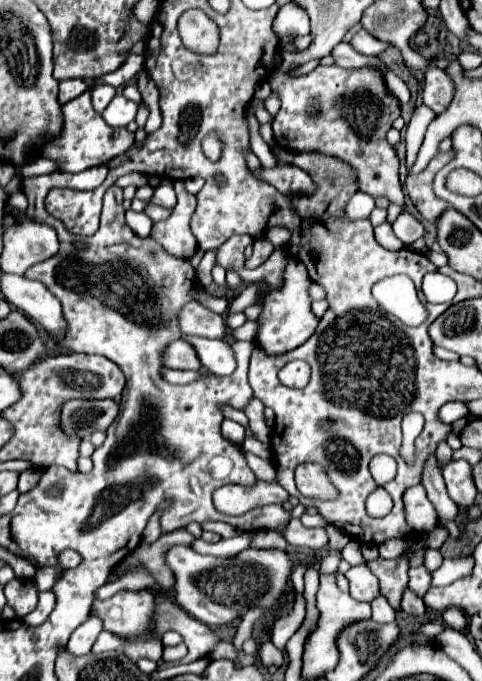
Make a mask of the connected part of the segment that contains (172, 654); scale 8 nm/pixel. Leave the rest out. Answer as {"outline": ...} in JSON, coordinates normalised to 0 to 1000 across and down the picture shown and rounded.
{"outline":[[[365,947],[365,950],[340,950],[340,962],[336,968],[349,974],[349,971],[373,971],[386,965],[386,947]]]}

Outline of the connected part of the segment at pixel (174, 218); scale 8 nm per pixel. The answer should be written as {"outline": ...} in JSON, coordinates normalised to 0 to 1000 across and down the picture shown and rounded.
{"outline":[[[369,266],[369,304],[361,304],[353,322],[320,327],[311,342],[349,372],[378,380],[394,380],[411,366],[407,348],[394,339],[394,319],[402,313],[402,304],[407,286],[382,278],[382,266]]]}

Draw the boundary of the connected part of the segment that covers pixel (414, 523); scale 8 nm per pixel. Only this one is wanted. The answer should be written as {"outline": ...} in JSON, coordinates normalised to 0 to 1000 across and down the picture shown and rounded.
{"outline":[[[876,712],[851,715],[838,724],[838,744],[842,765],[863,780],[896,780],[909,771],[909,756],[900,750],[900,742],[884,730],[884,718]]]}

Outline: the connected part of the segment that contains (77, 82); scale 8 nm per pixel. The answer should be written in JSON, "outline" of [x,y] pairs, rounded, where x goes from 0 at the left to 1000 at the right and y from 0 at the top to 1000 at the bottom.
{"outline":[[[137,116],[137,119],[124,119],[120,148],[133,154],[133,151],[149,148],[154,142],[170,140],[178,131],[183,131],[183,125],[178,125],[178,119],[174,119],[174,116]]]}

